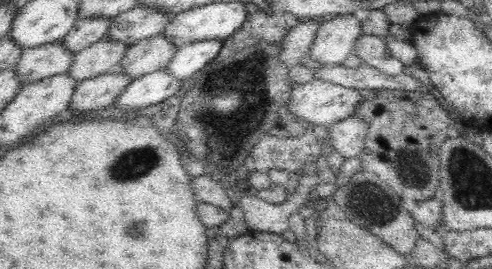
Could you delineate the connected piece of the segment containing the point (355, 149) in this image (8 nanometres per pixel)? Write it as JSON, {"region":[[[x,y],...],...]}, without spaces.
{"region":[[[348,116],[327,126],[327,142],[332,153],[338,153],[344,159],[358,158],[365,140],[367,125]]]}

